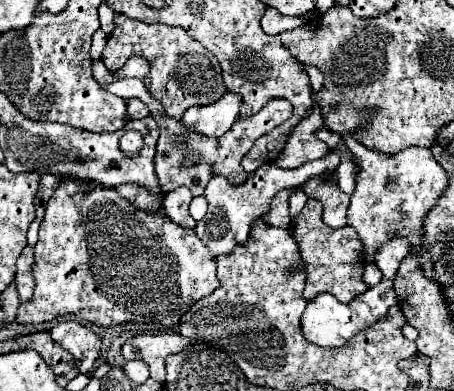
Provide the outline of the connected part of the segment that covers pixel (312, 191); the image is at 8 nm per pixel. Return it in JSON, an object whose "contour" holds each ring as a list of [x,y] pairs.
{"contour":[[[336,172],[318,174],[316,178],[310,178],[308,182],[304,182],[302,188],[308,198],[322,202],[322,206],[324,206],[322,218],[328,226],[332,226],[332,228],[348,226],[348,222],[344,222],[344,218],[346,218],[346,210],[350,206],[350,196],[338,188]]]}

